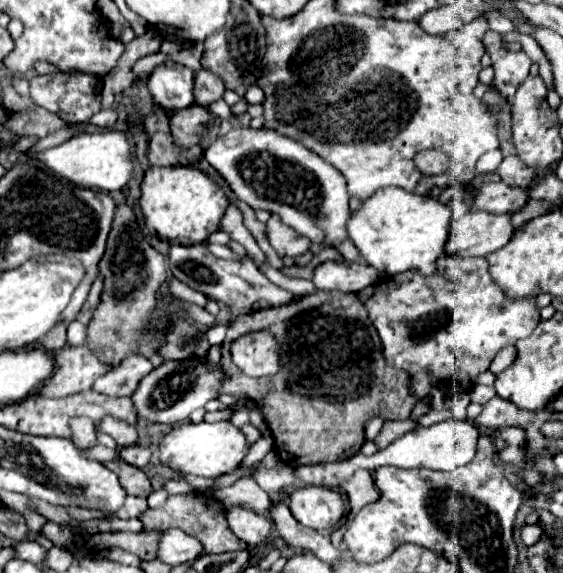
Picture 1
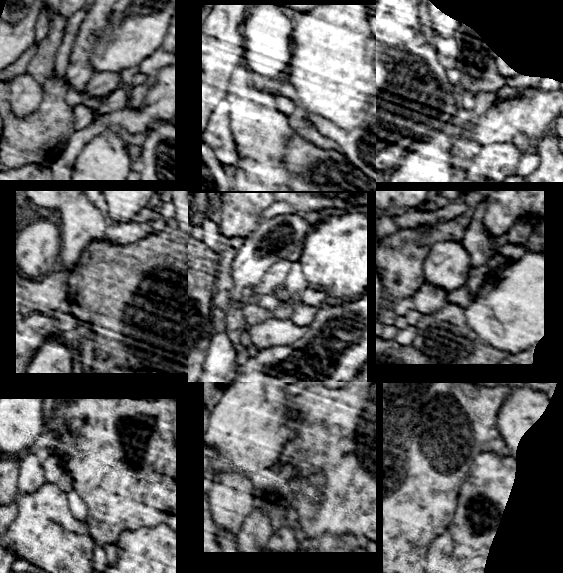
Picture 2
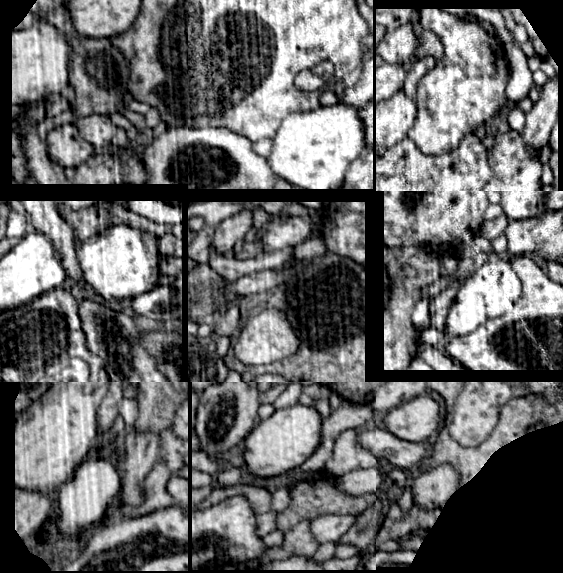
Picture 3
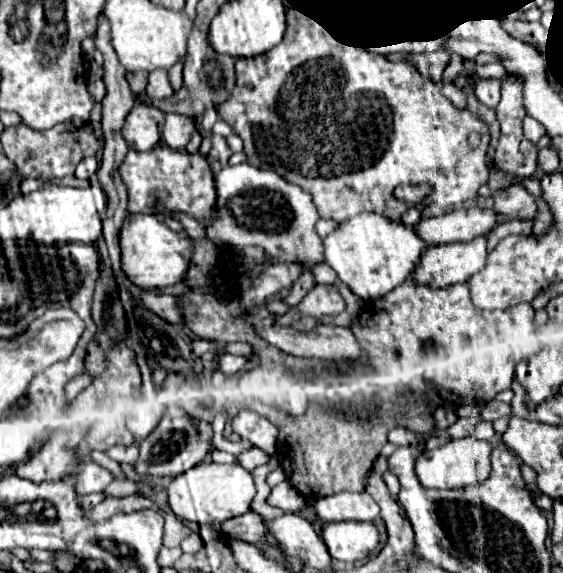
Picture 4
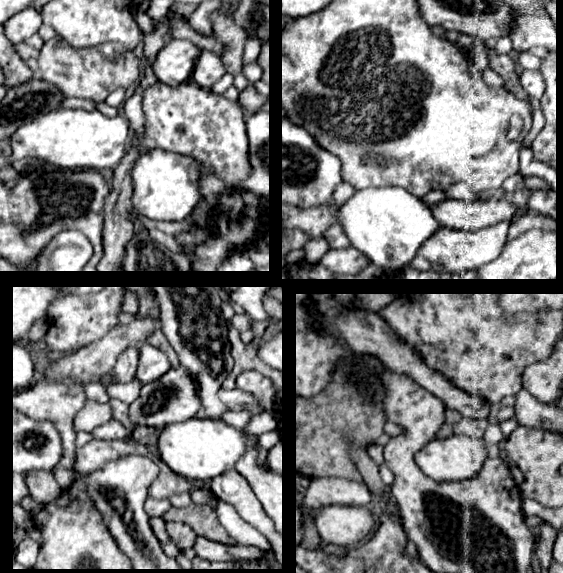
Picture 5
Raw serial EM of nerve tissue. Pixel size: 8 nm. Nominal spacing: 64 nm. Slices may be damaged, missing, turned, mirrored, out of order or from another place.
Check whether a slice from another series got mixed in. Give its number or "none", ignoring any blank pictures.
none

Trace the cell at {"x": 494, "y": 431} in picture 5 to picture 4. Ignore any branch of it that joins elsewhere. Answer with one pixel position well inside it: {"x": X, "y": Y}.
{"x": 485, "y": 431}

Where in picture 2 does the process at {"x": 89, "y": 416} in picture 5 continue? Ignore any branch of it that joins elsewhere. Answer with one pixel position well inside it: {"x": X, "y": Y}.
{"x": 158, "y": 59}

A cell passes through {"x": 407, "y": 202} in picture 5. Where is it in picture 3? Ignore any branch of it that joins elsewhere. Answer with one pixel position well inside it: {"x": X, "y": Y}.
{"x": 313, "y": 150}

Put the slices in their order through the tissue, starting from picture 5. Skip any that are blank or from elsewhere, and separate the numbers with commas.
5, 4, 3, 1, 2

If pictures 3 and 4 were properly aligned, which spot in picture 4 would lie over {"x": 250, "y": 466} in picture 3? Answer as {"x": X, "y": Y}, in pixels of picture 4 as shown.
{"x": 178, "y": 497}

